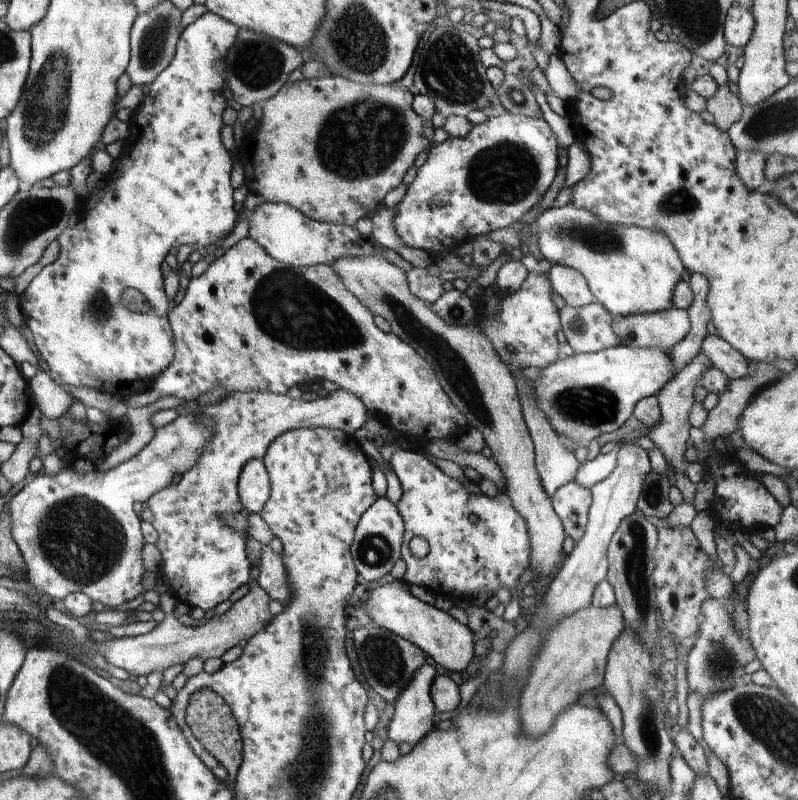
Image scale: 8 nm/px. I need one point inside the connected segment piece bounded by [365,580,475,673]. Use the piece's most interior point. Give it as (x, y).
(450, 644)

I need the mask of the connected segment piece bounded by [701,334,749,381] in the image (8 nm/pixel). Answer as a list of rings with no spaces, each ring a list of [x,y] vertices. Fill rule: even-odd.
[[[708,334],[701,345],[701,354],[707,361],[720,370],[729,381],[745,378],[748,372],[747,360],[725,339]]]

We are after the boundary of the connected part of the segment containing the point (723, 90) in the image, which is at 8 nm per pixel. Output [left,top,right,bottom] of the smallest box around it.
[706,85,743,132]

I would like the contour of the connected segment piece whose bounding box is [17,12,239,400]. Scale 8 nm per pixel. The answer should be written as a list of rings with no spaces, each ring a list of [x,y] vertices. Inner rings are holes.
[[[206,12],[200,16],[195,22],[192,22],[184,31],[181,32],[177,48],[170,62],[170,65],[152,82],[148,96],[140,103],[138,110],[135,111],[134,118],[129,122],[129,136],[125,140],[124,152],[120,156],[122,162],[122,174],[120,177],[107,177],[105,188],[100,194],[100,201],[95,204],[86,213],[82,220],[76,221],[73,228],[69,226],[65,232],[60,234],[57,241],[60,243],[60,255],[55,262],[48,264],[40,274],[38,274],[30,286],[24,290],[23,294],[17,296],[20,309],[25,316],[25,322],[34,335],[34,344],[36,350],[40,354],[40,358],[46,362],[45,371],[56,382],[56,384],[68,386],[70,388],[78,388],[86,386],[95,388],[112,394],[123,400],[138,392],[148,391],[154,385],[155,379],[164,373],[165,369],[173,362],[175,356],[175,345],[173,340],[173,331],[166,312],[168,312],[169,299],[164,289],[163,270],[165,267],[165,259],[171,248],[180,249],[181,245],[188,245],[188,248],[208,254],[208,252],[224,241],[237,226],[239,221],[239,207],[233,200],[234,189],[231,186],[231,176],[234,168],[234,160],[230,156],[230,152],[226,150],[221,142],[221,129],[224,126],[222,118],[227,105],[227,83],[225,80],[225,58],[228,50],[234,45],[237,38],[238,28],[232,25],[228,20],[222,19],[213,13]],[[128,288],[134,288],[140,291],[148,298],[149,312],[132,312],[128,308],[124,308],[120,304],[121,296]]]

